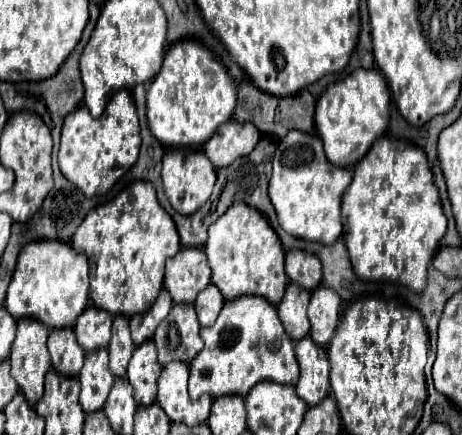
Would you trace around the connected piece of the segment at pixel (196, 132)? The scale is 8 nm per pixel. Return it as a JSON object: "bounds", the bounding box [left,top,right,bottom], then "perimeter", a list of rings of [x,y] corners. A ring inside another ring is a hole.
{"bounds":[148,41,236,147],"perimeter":[[[178,41],[164,55],[164,65],[148,93],[148,127],[152,135],[170,147],[200,147],[216,129],[232,119],[236,85],[226,67],[198,41]]]}

